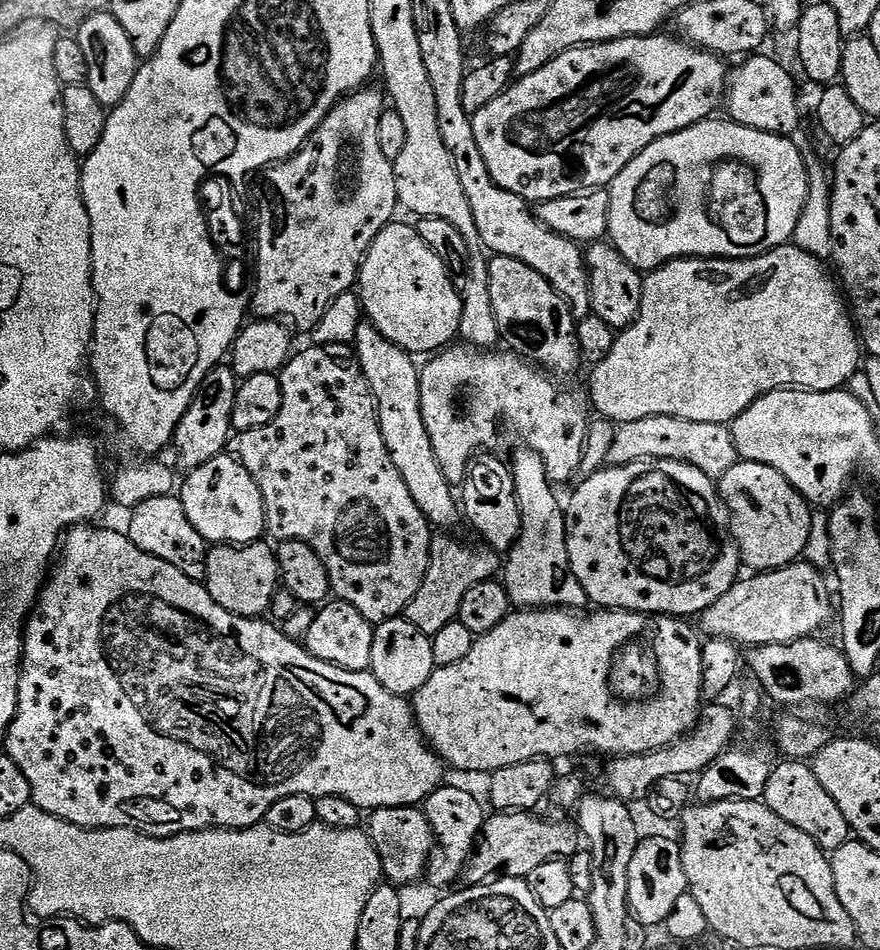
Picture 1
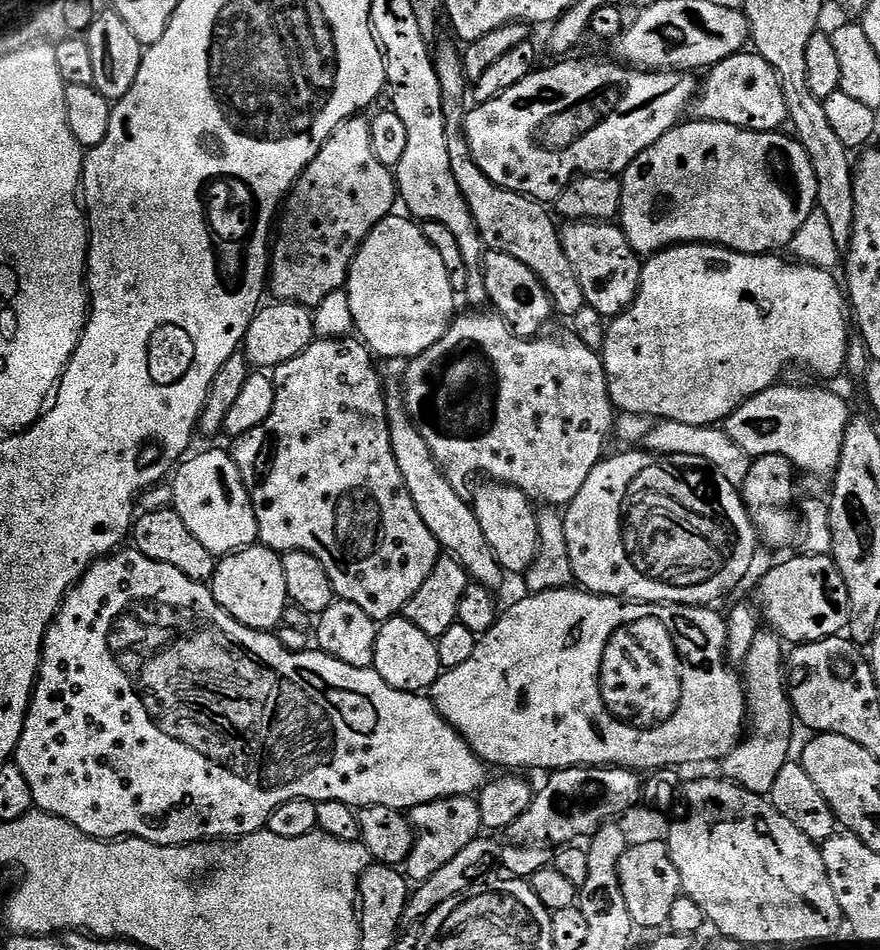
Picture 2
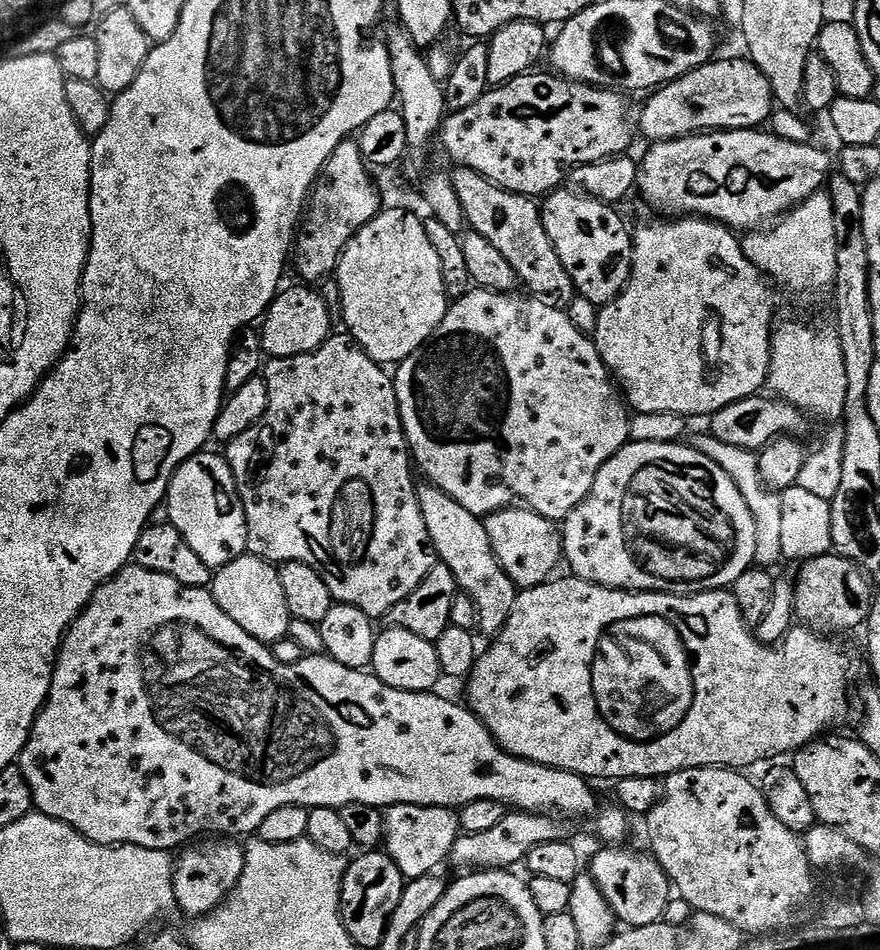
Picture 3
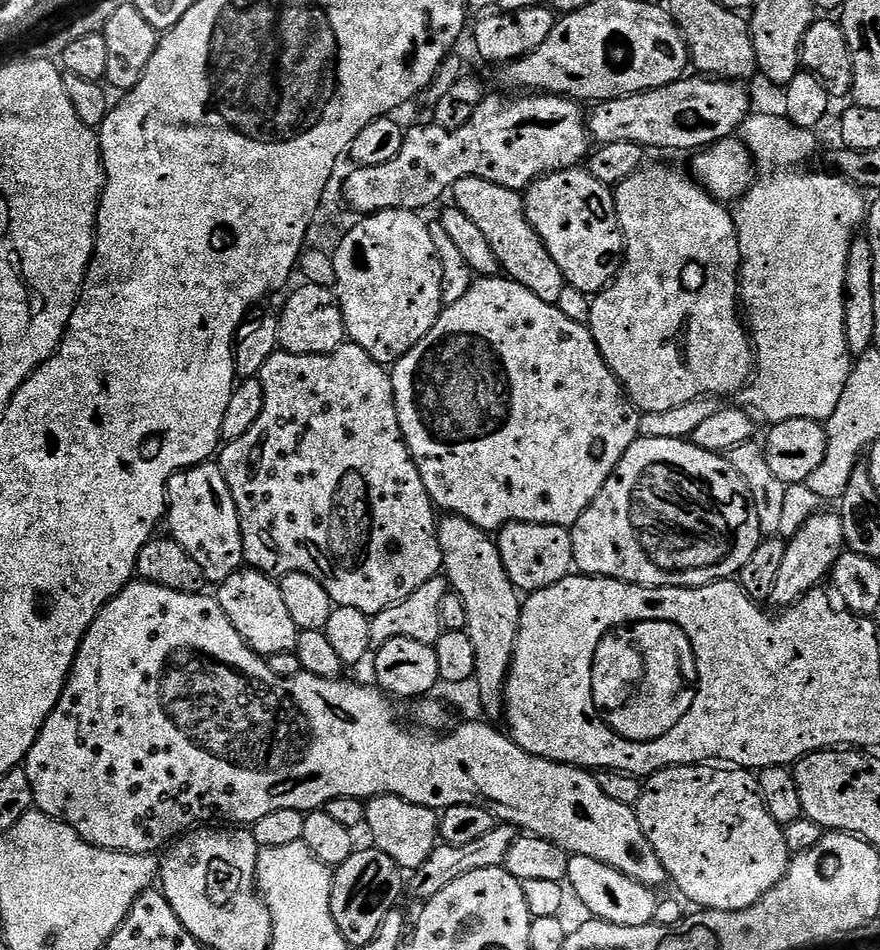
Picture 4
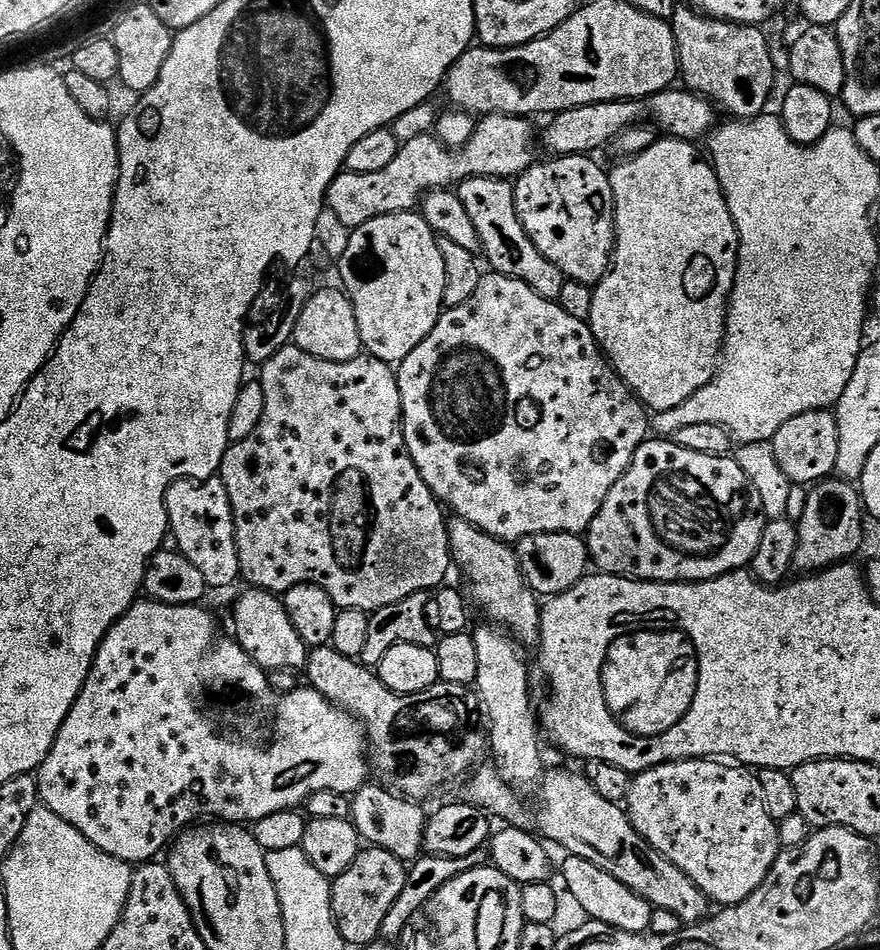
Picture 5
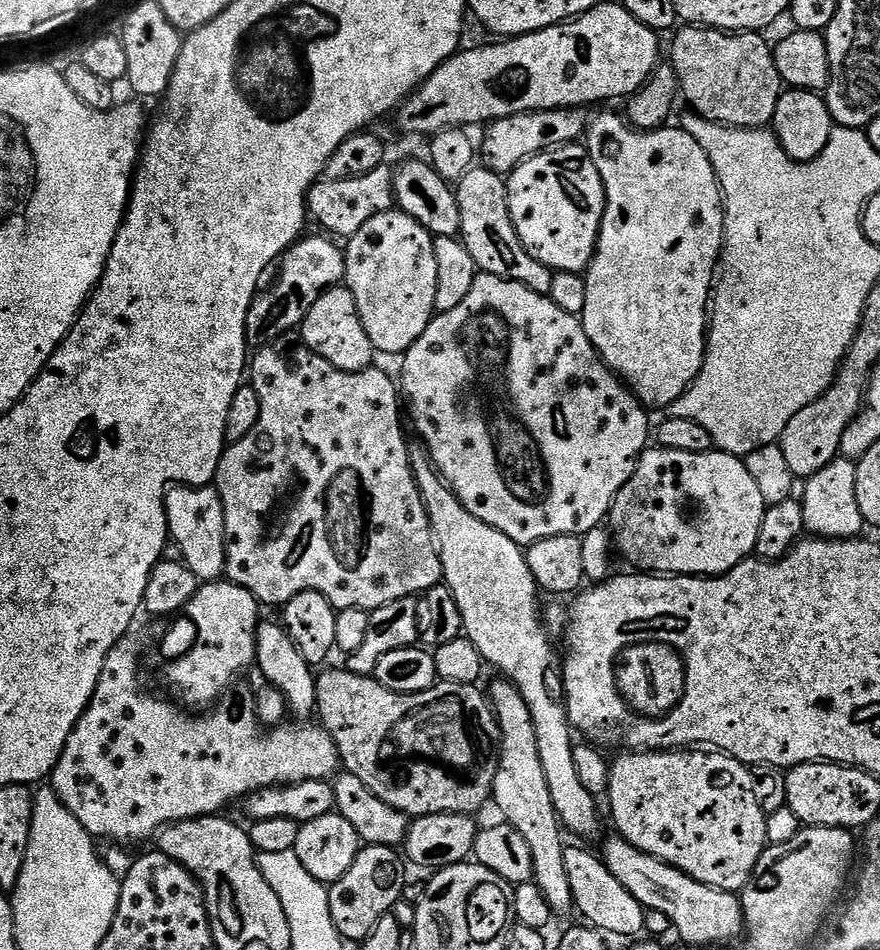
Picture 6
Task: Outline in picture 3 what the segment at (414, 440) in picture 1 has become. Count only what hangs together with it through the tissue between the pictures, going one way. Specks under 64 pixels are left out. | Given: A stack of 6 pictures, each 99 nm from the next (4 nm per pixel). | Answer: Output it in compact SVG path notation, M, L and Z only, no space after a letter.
M425 483L419 494L422 518L426 518L426 530L430 530L430 542L436 551L437 561L448 567L450 574L454 574L457 589L470 597L474 606L478 606L479 631L484 631L488 638L495 638L506 626L510 610L514 610L518 589L506 570L502 570L494 554L494 546L490 546L490 534L486 534L483 519L470 514L466 506L454 502L450 494L432 484Z

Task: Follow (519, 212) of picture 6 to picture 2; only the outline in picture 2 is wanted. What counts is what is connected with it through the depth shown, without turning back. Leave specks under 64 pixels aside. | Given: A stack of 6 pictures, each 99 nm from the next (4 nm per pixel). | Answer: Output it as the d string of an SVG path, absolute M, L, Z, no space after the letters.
M577 220L563 225L560 241L574 266L574 274L578 274L585 305L605 318L622 315L638 294L642 267L641 257L630 246L624 231L612 222Z

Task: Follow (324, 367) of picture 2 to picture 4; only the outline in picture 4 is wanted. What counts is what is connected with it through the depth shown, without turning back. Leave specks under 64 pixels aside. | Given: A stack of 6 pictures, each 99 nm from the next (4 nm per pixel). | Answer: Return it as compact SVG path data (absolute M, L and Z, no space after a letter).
M345 342L336 352L327 352L321 356L303 356L278 350L272 355L270 362L262 366L258 378L262 382L264 395L264 405L262 414L258 414L258 422L254 422L254 426L250 426L250 430L246 430L242 438L227 441L218 452L219 466L224 471L230 494L234 494L234 502L238 506L247 567L265 572L273 578L295 572L310 574L310 578L326 586L326 594L330 594L333 605L362 610L370 618L390 606L401 604L403 600L410 598L410 594L414 594L414 590L418 590L418 586L423 586L430 582L430 578L441 575L444 563L438 542L438 509L432 503L418 474L418 466L412 461L408 443L404 441L389 369L370 358L370 354L362 350L362 346Z

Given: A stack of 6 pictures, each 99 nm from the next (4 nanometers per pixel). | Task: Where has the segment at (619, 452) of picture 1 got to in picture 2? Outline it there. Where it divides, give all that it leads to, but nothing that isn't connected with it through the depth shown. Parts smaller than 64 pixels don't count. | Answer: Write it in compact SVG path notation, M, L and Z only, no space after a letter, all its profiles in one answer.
M620 412L614 425L614 436L615 439L620 439L624 443L621 445L624 446L639 445L636 443L644 436L643 451L653 452L656 456L690 454L690 458L702 458L715 472L722 474L722 478L726 478L726 482L737 486L743 485L753 462L753 457L747 456L742 450L742 446L738 446L738 442L734 442L734 438L730 438L723 427L711 424L690 426L686 422L674 422L673 420L660 420L654 423L651 416Z

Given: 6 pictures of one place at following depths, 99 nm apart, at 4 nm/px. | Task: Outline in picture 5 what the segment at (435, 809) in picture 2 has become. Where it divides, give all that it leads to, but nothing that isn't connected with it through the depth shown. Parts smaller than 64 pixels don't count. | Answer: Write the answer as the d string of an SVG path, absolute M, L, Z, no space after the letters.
M379 782L363 784L351 797L353 824L371 847L394 854L399 860L411 862L421 855L424 847L426 812L415 800L406 800Z

